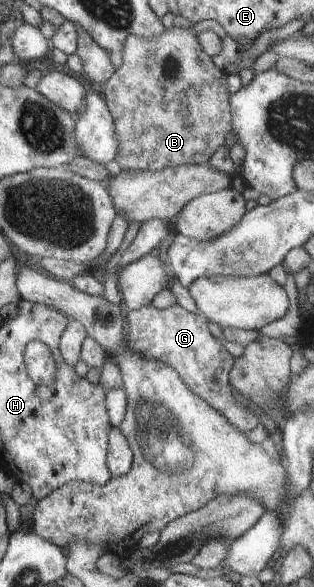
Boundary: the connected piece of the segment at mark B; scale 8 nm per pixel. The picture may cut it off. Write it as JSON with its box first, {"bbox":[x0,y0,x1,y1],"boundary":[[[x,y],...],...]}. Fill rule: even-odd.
{"bbox":[105,28,232,170],"boundary":[[[189,28],[165,29],[157,38],[129,36],[122,64],[105,82],[105,101],[118,135],[116,161],[123,170],[207,165],[232,130],[228,75],[217,68]]]}

